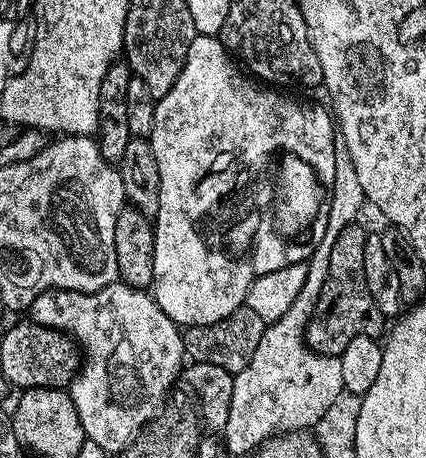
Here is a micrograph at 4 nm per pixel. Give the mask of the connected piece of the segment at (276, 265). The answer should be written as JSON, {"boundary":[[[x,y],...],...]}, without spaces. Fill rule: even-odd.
{"boundary":[[[197,34],[189,46],[187,60],[180,71],[172,89],[156,102],[156,117],[152,125],[152,133],[148,136],[150,148],[156,157],[156,165],[160,168],[160,209],[153,216],[155,273],[152,286],[154,302],[164,309],[164,313],[179,328],[212,325],[216,321],[224,321],[238,307],[246,302],[246,295],[254,280],[273,273],[285,266],[306,263],[312,253],[324,241],[324,229],[328,229],[328,209],[330,208],[330,190],[332,177],[336,177],[336,123],[331,112],[326,111],[318,103],[297,103],[289,99],[289,94],[263,85],[257,78],[251,77],[227,51],[221,38],[217,35]]]}

